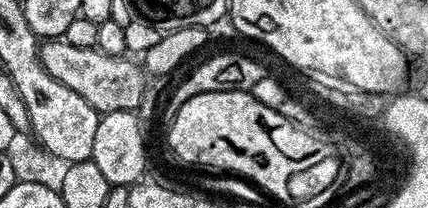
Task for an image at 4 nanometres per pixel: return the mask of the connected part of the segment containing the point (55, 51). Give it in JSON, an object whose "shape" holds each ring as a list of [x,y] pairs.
{"shape":[[[64,39],[43,40],[38,46],[38,54],[44,63],[44,71],[48,71],[52,79],[57,79],[64,83],[64,87],[76,91],[76,95],[80,95],[80,99],[84,99],[84,103],[91,105],[100,115],[137,110],[137,105],[146,93],[147,74],[143,66],[129,56],[113,57],[97,47],[72,47],[72,43]]]}

